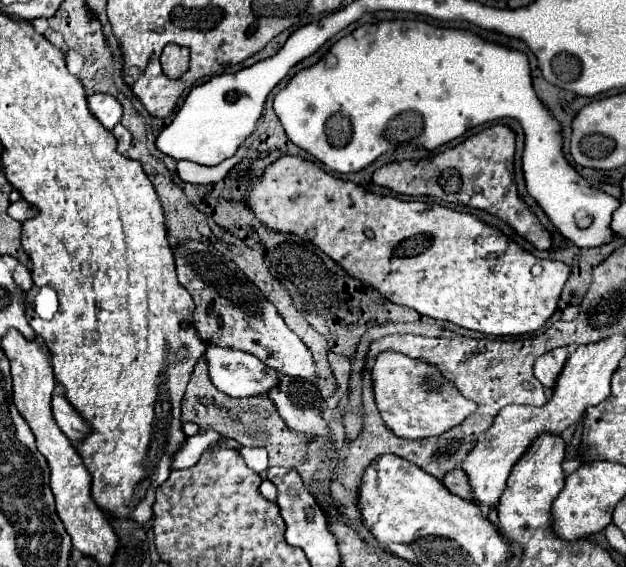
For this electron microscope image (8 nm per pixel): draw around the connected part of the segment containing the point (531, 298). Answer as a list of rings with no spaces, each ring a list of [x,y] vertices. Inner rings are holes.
[[[284,155],[268,165],[256,189],[248,195],[248,205],[268,229],[314,241],[348,275],[364,281],[388,301],[484,335],[528,335],[542,329],[556,311],[570,273],[562,261],[534,257],[500,229],[472,213],[460,213],[440,203],[400,201],[390,195],[376,195],[354,181],[342,181],[326,173],[316,163],[298,155]],[[534,265],[542,267],[540,275],[532,273]]]

